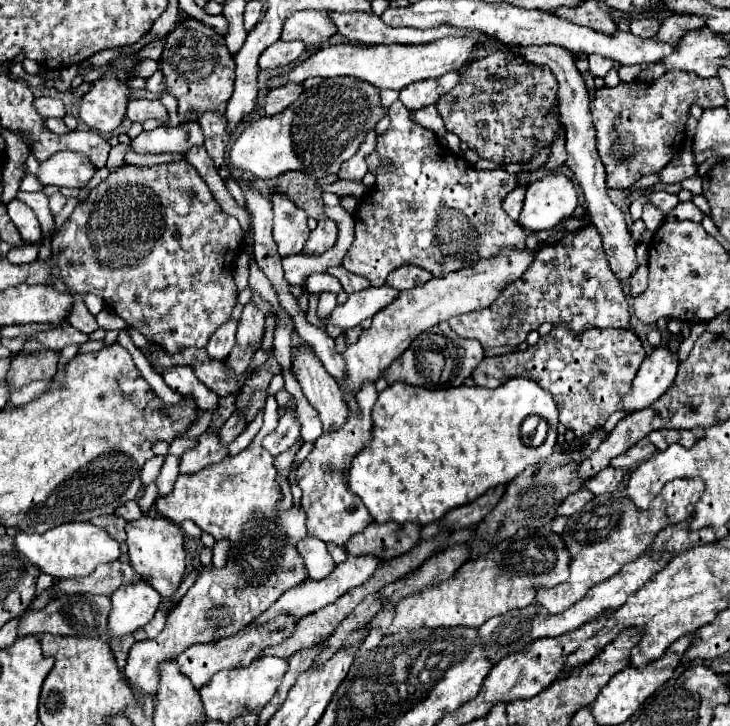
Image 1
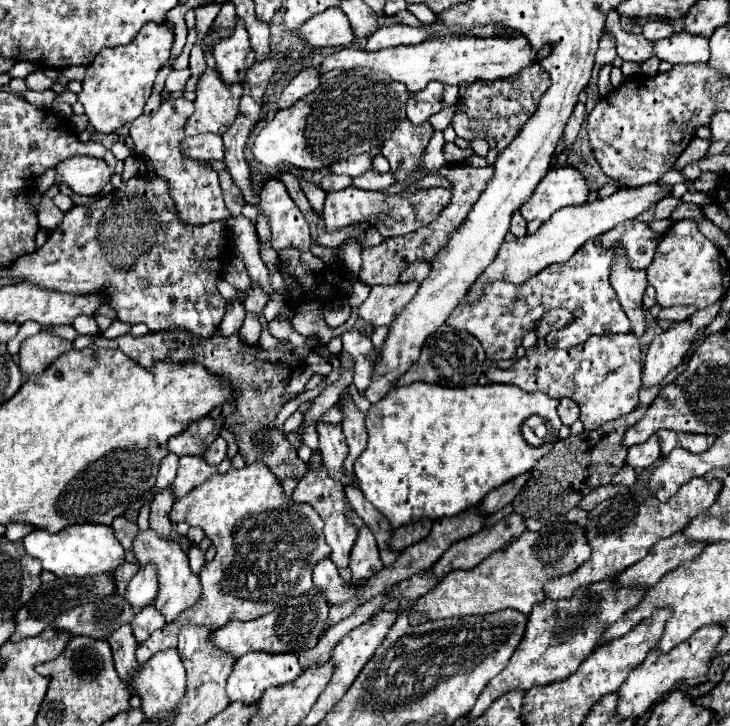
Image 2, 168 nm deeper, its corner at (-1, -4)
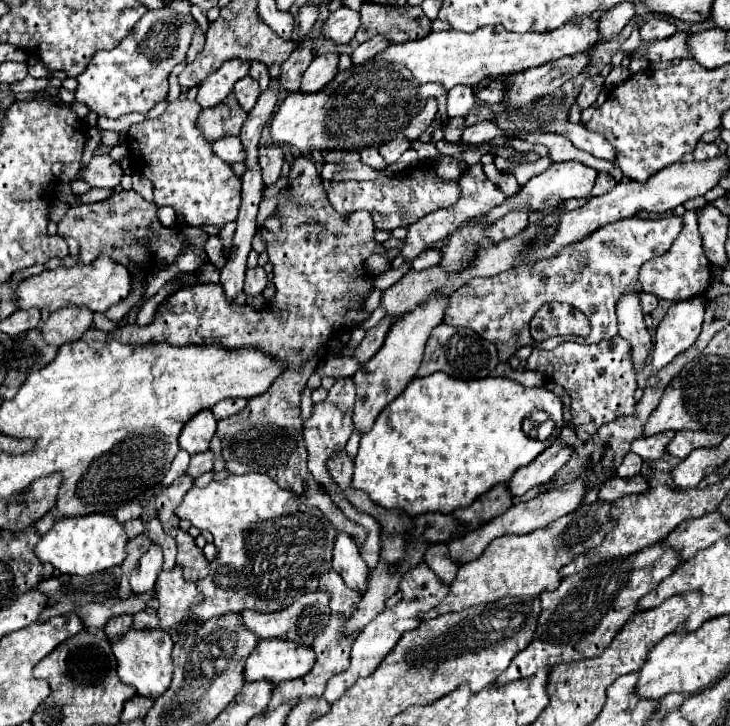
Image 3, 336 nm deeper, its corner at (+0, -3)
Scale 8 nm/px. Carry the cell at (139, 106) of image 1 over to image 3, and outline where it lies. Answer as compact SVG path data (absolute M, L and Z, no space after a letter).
M178 99L158 119L134 123L128 129L128 147L132 161L154 185L154 203L158 207L174 207L174 211L184 215L184 225L214 225L222 229L238 217L242 179L226 161L214 155L210 141L204 139L196 125L200 113L202 107L196 101Z

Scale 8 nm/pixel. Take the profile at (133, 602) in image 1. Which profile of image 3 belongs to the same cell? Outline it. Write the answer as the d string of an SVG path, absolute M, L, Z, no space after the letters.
M152 543L150 549L140 557L136 567L130 573L130 585L136 595L154 589L158 573L162 571L162 549Z

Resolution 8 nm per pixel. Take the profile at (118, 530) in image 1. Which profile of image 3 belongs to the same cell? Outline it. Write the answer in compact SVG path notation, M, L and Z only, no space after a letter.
M132 519L132 521L124 523L124 529L126 529L126 533L128 533L128 539L134 539L134 537L138 537L138 535L142 535L142 533L146 531L142 519Z

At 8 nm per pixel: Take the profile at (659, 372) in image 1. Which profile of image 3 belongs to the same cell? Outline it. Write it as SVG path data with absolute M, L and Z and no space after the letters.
M700 297L670 305L664 319L656 327L656 343L650 359L652 371L662 369L678 353L694 345L702 329L704 309L706 305Z

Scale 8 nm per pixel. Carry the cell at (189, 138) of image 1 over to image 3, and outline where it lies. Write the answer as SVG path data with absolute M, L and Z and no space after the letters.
M240 137L220 139L220 141L212 143L212 149L214 149L214 153L216 153L220 159L224 159L226 163L246 161L246 151L244 151L244 147L242 147Z

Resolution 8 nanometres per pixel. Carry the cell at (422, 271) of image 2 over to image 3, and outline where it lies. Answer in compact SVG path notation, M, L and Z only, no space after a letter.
M426 249L422 251L414 261L412 261L412 267L422 271L422 269L428 269L428 267L434 267L442 261L442 253L438 249Z

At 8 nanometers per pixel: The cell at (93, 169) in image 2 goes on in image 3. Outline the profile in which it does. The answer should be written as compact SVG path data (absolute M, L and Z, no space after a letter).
M94 155L90 165L84 169L82 179L90 183L92 187L106 187L114 189L120 185L122 179L122 167L118 161L114 161L110 155Z

